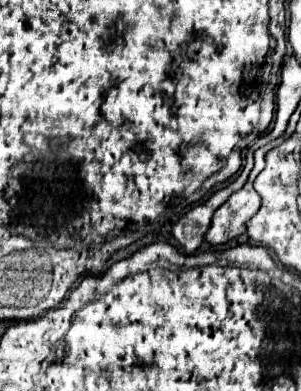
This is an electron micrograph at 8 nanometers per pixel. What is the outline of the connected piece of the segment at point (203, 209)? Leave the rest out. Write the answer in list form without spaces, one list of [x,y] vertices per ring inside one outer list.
[[[248,154],[248,164],[240,170],[240,176],[228,184],[226,188],[220,188],[216,190],[208,200],[192,206],[182,218],[178,218],[178,222],[174,224],[172,228],[172,236],[176,238],[176,242],[184,248],[186,254],[192,254],[200,248],[200,244],[204,242],[204,234],[208,232],[210,228],[210,220],[212,220],[212,214],[216,212],[216,208],[220,204],[224,204],[224,200],[236,192],[238,188],[242,188],[242,184],[246,182],[248,174],[252,170],[252,156]]]

